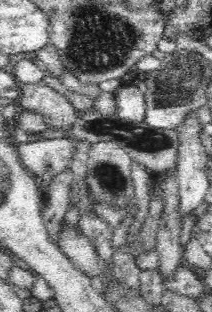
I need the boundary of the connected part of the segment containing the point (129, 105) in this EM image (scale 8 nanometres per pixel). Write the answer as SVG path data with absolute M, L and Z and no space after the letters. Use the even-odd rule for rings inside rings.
M121 85L113 94L116 99L117 116L127 122L139 124L146 117L146 99L140 86Z

